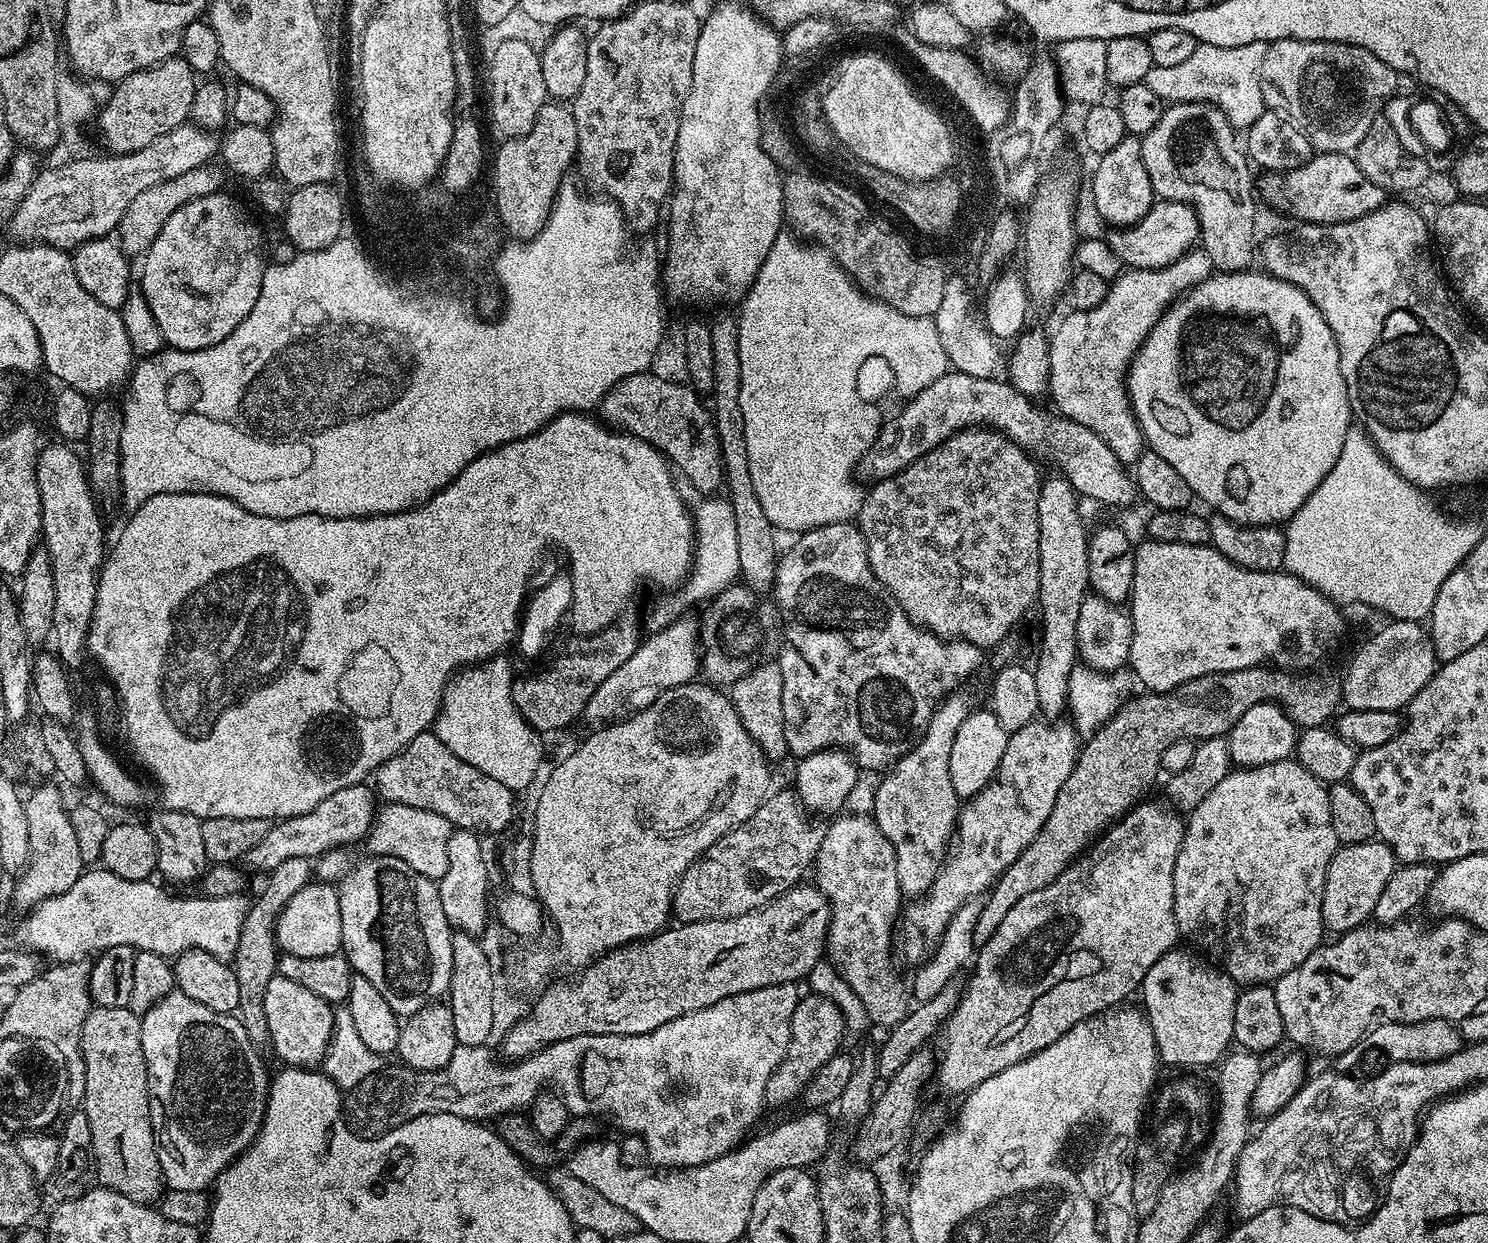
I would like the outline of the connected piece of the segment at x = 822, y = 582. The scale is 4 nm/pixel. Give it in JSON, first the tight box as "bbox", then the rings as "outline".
{"bbox":[776,523,986,773],"outline":[[[855,523],[827,524],[821,528],[811,528],[809,532],[799,533],[795,537],[792,549],[781,555],[776,561],[776,608],[780,611],[780,620],[784,623],[784,645],[780,648],[778,661],[782,670],[782,712],[785,715],[784,736],[788,752],[796,758],[803,758],[822,752],[825,748],[847,750],[861,769],[879,773],[896,763],[912,749],[913,741],[921,735],[922,726],[927,725],[934,709],[949,694],[955,693],[959,684],[964,684],[980,668],[986,656],[985,649],[974,646],[965,640],[941,640],[932,632],[918,628],[911,618],[900,608],[900,603],[880,587],[880,580],[868,561],[868,543]]]}

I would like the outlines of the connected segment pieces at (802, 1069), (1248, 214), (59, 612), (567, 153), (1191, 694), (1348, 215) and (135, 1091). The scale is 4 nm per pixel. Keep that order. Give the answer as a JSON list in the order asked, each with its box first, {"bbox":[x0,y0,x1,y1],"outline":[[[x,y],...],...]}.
[{"bbox":[764,994,846,1109],"outline":[[[815,994],[805,995],[796,1003],[796,1009],[792,1015],[790,1022],[790,1042],[786,1054],[782,1058],[782,1062],[774,1070],[774,1074],[770,1074],[770,1082],[766,1082],[766,1090],[764,1091],[764,1103],[769,1109],[780,1108],[783,1104],[788,1104],[791,1100],[794,1102],[801,1099],[803,1088],[810,1082],[812,1074],[819,1070],[831,1056],[839,1053],[840,1039],[846,1036],[844,1016],[834,1002],[828,1001],[826,997],[817,996]]]},{"bbox":[1140,102,1258,272],"outline":[[[1182,102],[1181,104],[1168,104],[1164,109],[1164,113],[1162,114],[1162,118],[1158,118],[1158,122],[1154,126],[1154,130],[1150,130],[1143,138],[1140,140],[1140,145],[1142,146],[1142,162],[1146,162],[1146,174],[1150,174],[1150,186],[1152,187],[1153,193],[1161,200],[1173,200],[1174,202],[1184,202],[1185,204],[1191,204],[1192,208],[1196,211],[1196,217],[1198,218],[1198,222],[1200,223],[1200,239],[1199,243],[1206,250],[1206,254],[1210,254],[1210,258],[1212,259],[1213,269],[1217,272],[1243,272],[1245,270],[1251,269],[1253,267],[1252,264],[1252,256],[1254,260],[1254,253],[1258,248],[1258,239],[1256,240],[1256,200],[1257,197],[1254,195],[1254,176],[1252,180],[1252,170],[1254,171],[1253,165],[1250,163],[1248,156],[1246,155],[1245,149],[1242,147],[1241,141],[1238,139],[1236,141],[1236,136],[1238,136],[1237,129],[1232,127],[1232,123],[1228,121],[1226,118],[1226,114],[1222,110],[1218,110],[1212,104],[1203,104],[1202,102]]]},{"bbox":[36,442,106,670],"outline":[[[55,442],[39,449],[36,458],[36,477],[38,490],[42,502],[42,542],[47,552],[52,557],[54,574],[54,616],[51,639],[55,642],[55,655],[60,657],[65,668],[75,670],[86,661],[88,647],[88,627],[94,614],[96,605],[96,581],[101,567],[106,559],[106,544],[104,548],[104,524],[100,521],[101,509],[93,493],[91,484],[88,483],[88,474],[85,465],[71,452],[69,445],[64,442]]]},{"bbox":[492,102,578,241],"outline":[[[546,102],[542,110],[534,118],[534,126],[526,130],[521,136],[509,136],[503,141],[504,145],[496,152],[496,161],[492,164],[492,188],[496,191],[494,209],[504,224],[507,235],[517,241],[533,240],[546,226],[556,205],[556,192],[560,185],[565,183],[568,167],[573,167],[577,159],[578,126],[574,123],[574,114],[571,107],[564,102]]]},{"bbox":[974,666,1342,948],"outline":[[[1257,666],[1199,676],[1168,692],[1133,695],[1093,736],[1083,741],[1070,778],[1062,782],[1062,790],[1058,790],[1058,798],[1054,798],[1050,818],[1046,818],[1034,842],[1022,850],[1020,857],[989,889],[974,928],[974,946],[979,948],[993,937],[1019,899],[1050,886],[1073,860],[1087,852],[1098,837],[1124,815],[1124,800],[1136,802],[1143,797],[1140,795],[1156,780],[1158,754],[1170,746],[1170,742],[1227,737],[1234,722],[1238,722],[1250,706],[1269,702],[1279,704],[1296,723],[1297,729],[1325,727],[1337,715],[1336,707],[1341,707],[1342,684],[1339,679],[1312,675],[1316,674]]]},{"bbox":[1258,152,1386,224],"outline":[[[1321,152],[1299,164],[1296,169],[1261,176],[1258,192],[1262,200],[1264,195],[1266,203],[1297,216],[1295,219],[1305,224],[1341,224],[1362,218],[1386,203],[1384,189],[1374,186],[1374,182],[1358,170],[1355,159],[1347,152]]]},{"bbox":[80,1007,165,1205],"outline":[[[93,1007],[88,1013],[80,1035],[80,1049],[86,1066],[86,1094],[82,1110],[90,1122],[90,1138],[94,1138],[97,1181],[105,1188],[113,1188],[118,1194],[126,1194],[126,1198],[134,1202],[151,1205],[160,1200],[165,1182],[158,1162],[156,1139],[152,1129],[148,1097],[148,1067],[146,1058],[142,1054],[140,1022],[141,1017],[129,1007]]]}]

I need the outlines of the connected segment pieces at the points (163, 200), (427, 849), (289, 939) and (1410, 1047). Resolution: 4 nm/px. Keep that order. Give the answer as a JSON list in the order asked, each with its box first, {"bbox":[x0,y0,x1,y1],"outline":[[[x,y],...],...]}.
[{"bbox":[116,164,225,256],"outline":[[[207,164],[202,167],[196,167],[194,170],[180,174],[177,178],[150,186],[149,189],[142,190],[130,202],[130,206],[126,208],[126,213],[120,219],[120,227],[116,231],[118,243],[125,255],[134,256],[134,254],[138,254],[140,256],[147,253],[148,248],[154,242],[154,238],[161,233],[166,219],[170,218],[170,215],[174,214],[175,210],[199,197],[206,197],[223,189],[224,184],[222,182],[225,173],[219,167],[217,167],[218,169],[212,167],[216,166]]]},{"bbox":[367,803,449,882],"outline":[[[385,803],[377,811],[376,820],[367,834],[367,851],[373,856],[402,858],[402,862],[406,862],[410,870],[418,870],[418,874],[438,882],[448,869],[446,846],[449,831],[448,820],[442,814],[401,804]]]},{"bbox":[276,882,342,958],"outline":[[[309,882],[286,902],[282,914],[276,920],[276,943],[281,953],[298,958],[326,958],[326,954],[341,951],[342,910],[338,910],[339,891],[328,882]]]},{"bbox":[1332,1019,1464,1075],"outline":[[[1428,1019],[1418,1023],[1383,1021],[1370,1028],[1350,1050],[1339,1053],[1333,1059],[1335,1062],[1332,1066],[1341,1075],[1349,1075],[1356,1067],[1366,1067],[1373,1060],[1374,1051],[1384,1054],[1391,1063],[1428,1063],[1445,1060],[1460,1052],[1463,1046],[1464,1039],[1460,1032],[1444,1019]]]}]

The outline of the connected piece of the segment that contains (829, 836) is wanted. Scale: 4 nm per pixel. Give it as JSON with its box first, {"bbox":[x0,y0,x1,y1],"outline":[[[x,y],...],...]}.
{"bbox":[814,815,910,1030],"outline":[[[844,815],[827,825],[814,863],[815,887],[828,899],[832,911],[826,956],[865,1004],[871,1023],[889,1030],[910,1011],[909,989],[892,969],[894,929],[902,916],[896,855],[871,815]]]}

